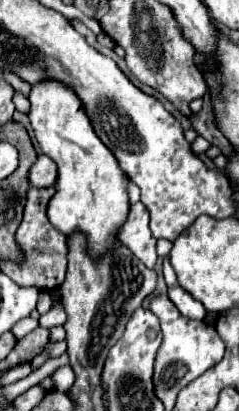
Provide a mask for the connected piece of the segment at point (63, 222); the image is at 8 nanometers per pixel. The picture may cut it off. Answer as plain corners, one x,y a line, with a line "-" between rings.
43,82
31,88
29,102
29,120
35,140
41,152
57,164
55,194
47,204
47,218
65,236
75,232
85,234
87,254
99,260
117,246
119,230
127,220
129,178
121,170
113,152
109,152
93,132
93,126
89,118
85,118
85,110
81,110
81,102
77,102
73,90
61,86
61,82

